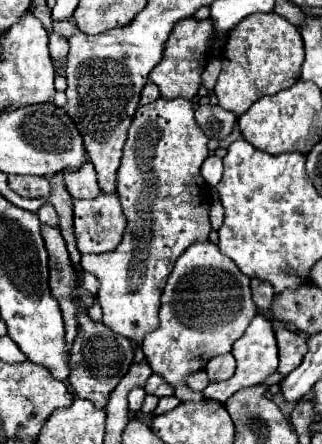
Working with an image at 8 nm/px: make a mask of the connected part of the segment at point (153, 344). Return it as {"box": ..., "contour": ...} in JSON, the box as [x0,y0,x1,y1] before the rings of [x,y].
{"box":[143,240,257,400],"contour":[[[205,240],[191,244],[175,262],[161,294],[159,328],[145,336],[143,352],[153,372],[163,376],[173,388],[175,396],[185,400],[203,400],[203,392],[187,388],[185,378],[191,372],[205,368],[205,364],[219,354],[231,352],[237,338],[257,314],[251,300],[249,278],[233,264],[231,258],[221,254],[217,244]]]}

